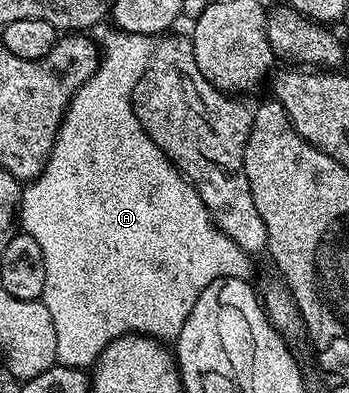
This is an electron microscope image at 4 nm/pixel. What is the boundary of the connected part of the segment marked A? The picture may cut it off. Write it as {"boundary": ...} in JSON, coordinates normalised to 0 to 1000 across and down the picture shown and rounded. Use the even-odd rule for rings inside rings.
{"boundary":[[[327,69],[289,102],[289,153],[278,181],[252,201],[203,254],[203,270],[192,275],[192,290],[181,295],[181,310],[169,326],[163,354],[152,364],[152,384],[140,394],[140,415],[129,415],[129,435],[95,461],[80,461],[63,473],[54,506],[52,570],[63,590],[80,593],[95,608],[106,608],[106,628],[117,628],[117,649],[129,656],[129,730],[123,733],[123,766],[140,786],[143,809],[152,812],[155,840],[163,842],[166,926],[192,929],[201,939],[246,941],[269,931],[275,913],[312,883],[312,873],[332,868],[338,858],[361,858],[367,847],[393,847],[415,858],[441,858],[470,873],[499,870],[513,855],[519,832],[530,832],[530,812],[542,812],[542,791],[553,791],[553,771],[564,771],[564,751],[636,705],[711,702],[719,684],[722,656],[668,608],[656,608],[616,573],[605,542],[587,527],[576,496],[547,473],[521,440],[490,417],[490,407],[470,394],[461,374],[427,354],[427,344],[404,323],[393,303],[387,277],[375,267],[375,244],[404,201],[415,191],[421,163],[433,148],[433,132],[444,127],[444,104],[401,84],[358,84]]]}

